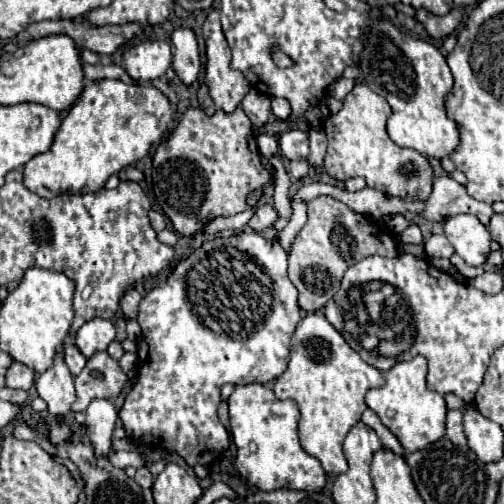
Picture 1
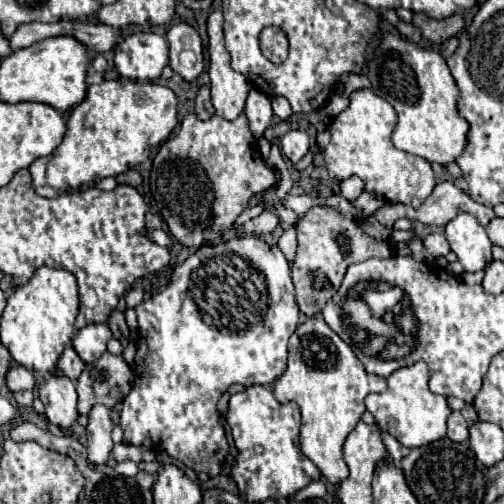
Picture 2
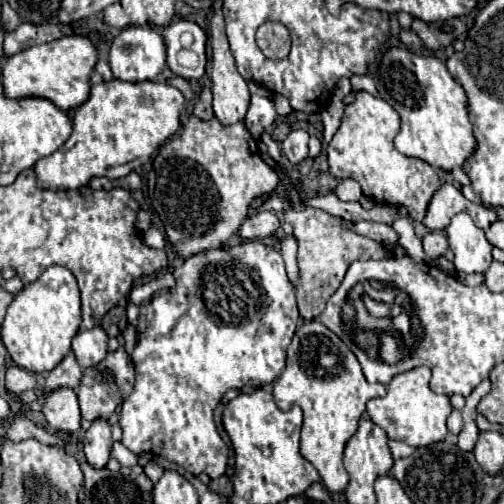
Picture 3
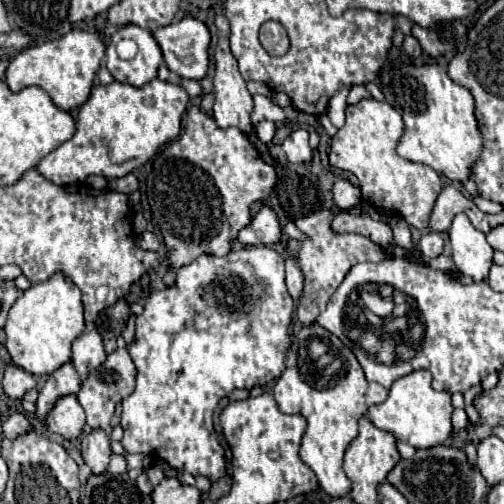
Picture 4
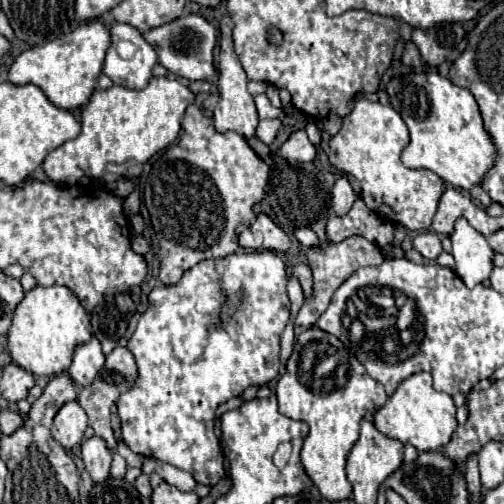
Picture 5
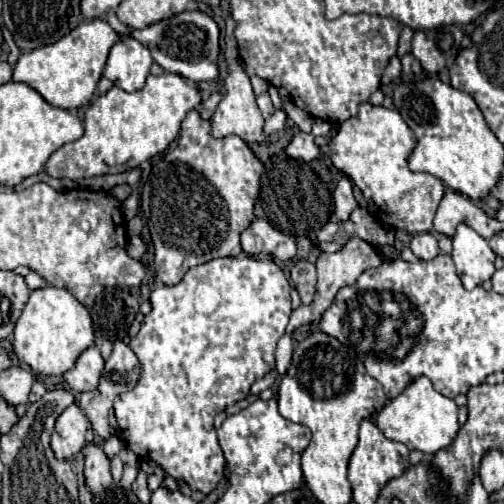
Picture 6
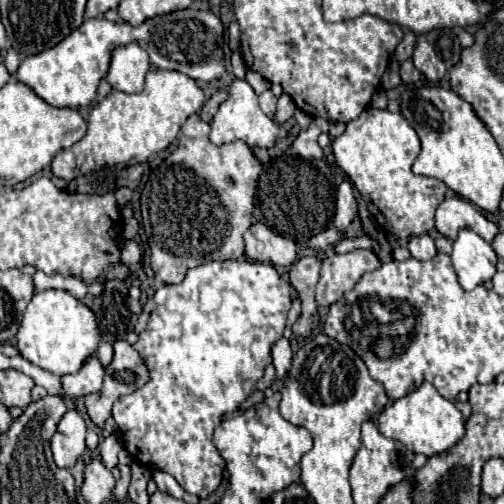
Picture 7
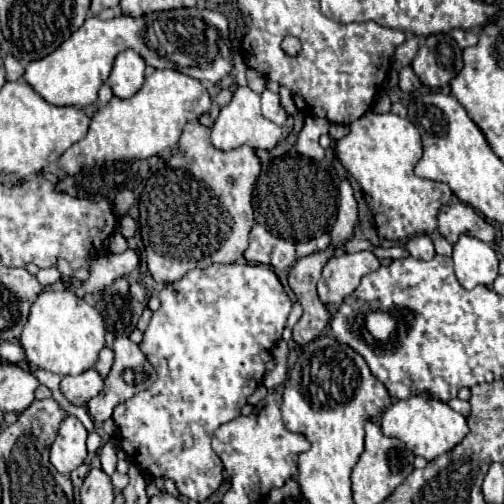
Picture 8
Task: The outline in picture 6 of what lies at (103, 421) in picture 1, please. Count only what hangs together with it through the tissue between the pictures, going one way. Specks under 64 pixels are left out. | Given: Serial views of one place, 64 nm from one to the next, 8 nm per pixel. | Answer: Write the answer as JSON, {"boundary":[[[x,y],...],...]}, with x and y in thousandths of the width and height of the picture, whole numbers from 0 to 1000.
{"boundary":[[[183,877],[167,885],[167,909],[171,909],[171,960],[179,964],[183,980],[202,976],[206,968],[222,964],[222,940],[218,940],[218,909],[206,901],[202,885]]]}

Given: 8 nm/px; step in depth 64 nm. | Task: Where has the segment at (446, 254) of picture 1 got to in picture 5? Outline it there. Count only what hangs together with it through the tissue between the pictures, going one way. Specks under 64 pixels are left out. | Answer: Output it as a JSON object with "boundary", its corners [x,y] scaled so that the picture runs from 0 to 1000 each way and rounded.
{"boundary":[[[837,460],[821,472],[817,488],[841,508],[841,512],[869,512],[877,500],[877,480],[861,460]]]}

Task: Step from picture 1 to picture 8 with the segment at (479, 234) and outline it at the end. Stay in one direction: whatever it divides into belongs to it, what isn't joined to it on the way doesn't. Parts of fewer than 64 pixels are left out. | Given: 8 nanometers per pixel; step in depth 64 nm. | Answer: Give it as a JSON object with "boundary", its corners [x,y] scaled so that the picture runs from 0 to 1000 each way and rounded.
{"boundary":[[[917,464],[901,484],[897,516],[905,552],[925,575],[948,563],[972,567],[988,548],[988,508],[980,492],[933,464]]]}

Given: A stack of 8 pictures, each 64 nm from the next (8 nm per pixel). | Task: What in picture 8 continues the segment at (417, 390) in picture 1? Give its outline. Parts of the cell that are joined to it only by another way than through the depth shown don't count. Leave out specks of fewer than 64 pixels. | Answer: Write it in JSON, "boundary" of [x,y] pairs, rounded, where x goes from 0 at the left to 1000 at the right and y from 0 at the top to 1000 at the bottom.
{"boundary":[[[833,782],[833,786],[813,786],[806,794],[790,794],[778,806],[770,806],[758,821],[754,849],[762,865],[790,869],[806,881],[813,897],[825,905],[837,905],[845,913],[861,913],[877,905],[881,897],[897,893],[925,861],[929,861],[929,841],[925,829],[909,817],[901,817],[885,798],[861,790],[857,782]]]}

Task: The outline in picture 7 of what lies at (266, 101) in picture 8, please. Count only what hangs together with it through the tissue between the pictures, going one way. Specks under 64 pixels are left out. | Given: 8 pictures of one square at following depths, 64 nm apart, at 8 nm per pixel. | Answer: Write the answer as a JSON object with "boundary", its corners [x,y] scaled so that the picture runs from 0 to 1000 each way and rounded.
{"boundary":[[[528,179],[528,183],[516,187],[512,198],[516,198],[516,214],[520,214],[520,222],[524,222],[532,234],[540,234],[544,222],[548,222],[548,190],[544,190],[536,179]]]}

